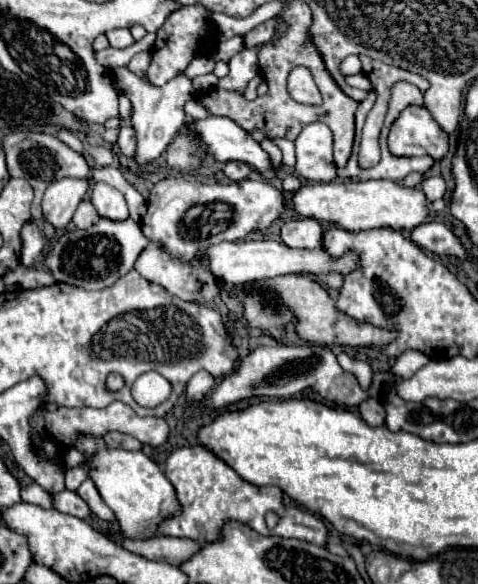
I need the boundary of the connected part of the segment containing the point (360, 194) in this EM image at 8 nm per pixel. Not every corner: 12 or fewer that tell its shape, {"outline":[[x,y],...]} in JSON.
{"outline":[[397,181],[303,185],[291,207],[347,231],[411,231],[429,217]]}

